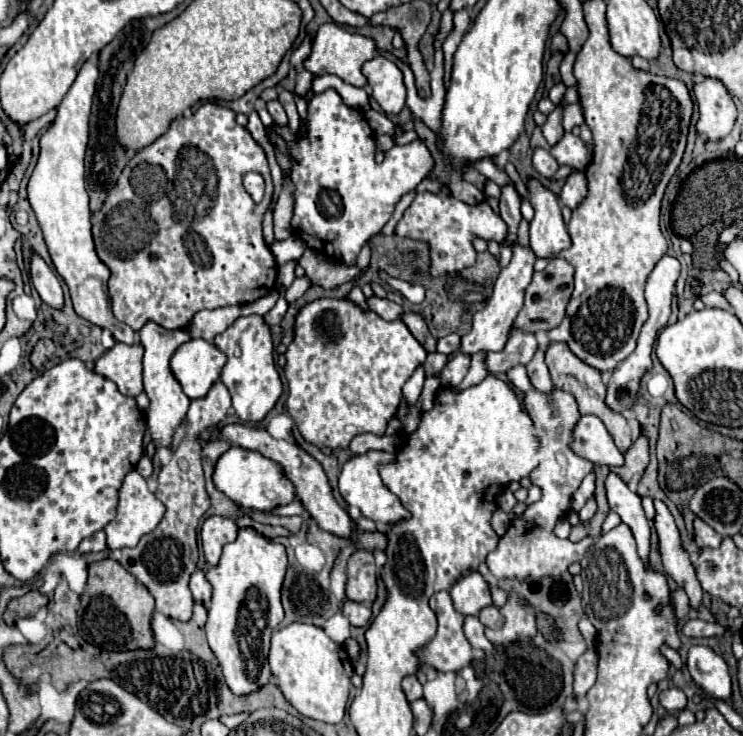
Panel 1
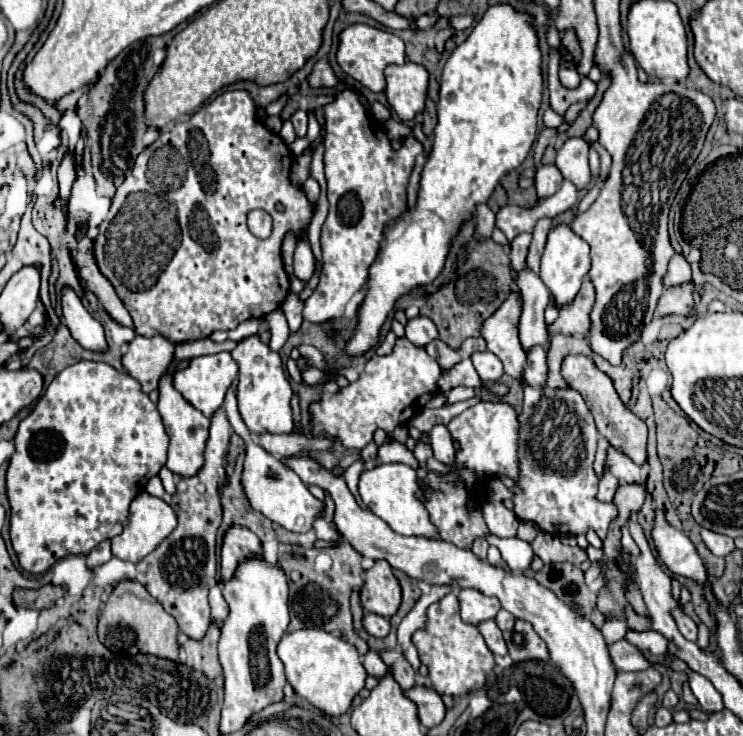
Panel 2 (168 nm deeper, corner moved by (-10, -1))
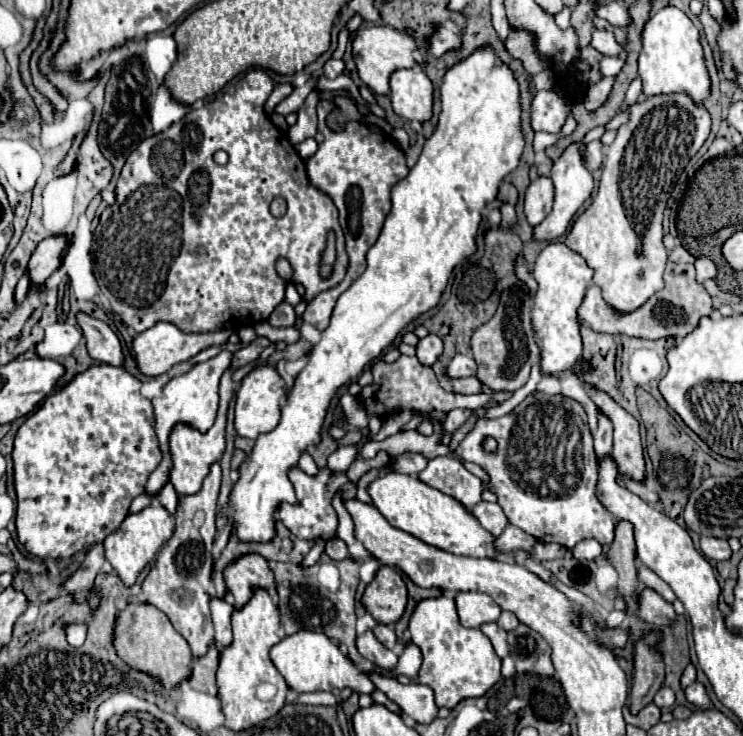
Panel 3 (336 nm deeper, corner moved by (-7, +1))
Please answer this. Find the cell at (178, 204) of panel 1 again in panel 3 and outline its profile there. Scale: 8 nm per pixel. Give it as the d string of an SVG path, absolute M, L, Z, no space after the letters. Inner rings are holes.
M252 70L248 74L244 74L236 84L234 84L234 94L220 94L216 96L212 102L204 104L198 110L188 110L186 116L172 124L166 132L160 132L156 136L146 138L126 160L122 174L118 178L116 184L116 202L112 206L108 206L102 216L100 222L94 230L94 238L92 238L92 270L94 276L98 280L102 298L108 302L110 310L128 326L134 328L136 332L144 332L148 328L152 328L158 322L172 322L178 330L182 332L216 332L222 328L244 328L244 326L254 326L262 320L268 320L270 312L276 308L276 304L280 304L284 300L284 290L286 290L286 282L276 274L276 260L280 256L288 258L292 268L294 268L294 284L302 284L306 288L306 298L312 300L316 294L336 286L346 272L348 266L348 256L344 250L344 236L338 224L338 210L334 206L334 202L322 194L320 190L316 190L310 182L308 182L308 174L306 174L306 164L304 160L298 156L298 152L294 150L294 146L290 144L288 136L284 132L280 132L270 118L264 114L264 102L270 96L274 88L274 82L270 80L270 76L266 76L262 70ZM216 150L224 150L228 154L228 162L224 166L214 162L214 152ZM274 196L282 196L288 202L288 210L282 218L274 218L270 214L270 202ZM328 232L336 234L336 262L332 266L332 272L328 278L322 278L320 274L320 266L322 266L322 252L326 248L326 238Z

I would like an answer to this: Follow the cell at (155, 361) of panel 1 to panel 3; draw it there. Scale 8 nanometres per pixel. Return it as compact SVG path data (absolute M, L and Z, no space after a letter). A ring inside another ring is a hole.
M228 368L222 375L219 385L219 407L214 426L200 434L200 430L192 430L192 426L184 426L184 422L178 422L172 428L170 434L170 454L172 454L172 470L170 470L170 482L174 484L178 494L194 494L200 490L204 476L210 470L210 464L220 460L224 452L224 428L226 428L227 411L230 398L233 396L234 383L232 381L232 370Z

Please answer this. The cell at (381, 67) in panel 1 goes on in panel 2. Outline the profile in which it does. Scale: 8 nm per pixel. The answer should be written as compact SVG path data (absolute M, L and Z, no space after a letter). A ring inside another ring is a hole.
M407 62L403 66L387 66L387 100L395 114L407 122L417 116L417 112L425 110L427 88L429 88L429 72L415 62Z

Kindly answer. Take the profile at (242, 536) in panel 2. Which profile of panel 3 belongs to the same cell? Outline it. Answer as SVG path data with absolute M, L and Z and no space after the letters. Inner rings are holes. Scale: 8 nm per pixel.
M260 554L238 556L224 568L224 582L236 598L236 608L244 606L256 588L274 588L274 574Z

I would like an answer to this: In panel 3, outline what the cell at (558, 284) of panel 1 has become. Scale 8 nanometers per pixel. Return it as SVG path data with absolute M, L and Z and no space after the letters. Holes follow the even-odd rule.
M668 262L664 272L664 288L656 292L640 310L632 314L616 314L602 298L602 290L596 284L590 284L586 290L586 296L580 304L578 318L580 324L590 326L594 332L606 332L606 334L626 334L626 336L638 336L638 338L664 338L672 336L676 340L682 340L686 334L690 334L698 320L702 316L708 316L712 312L712 298L704 290L702 284L696 282L696 272L692 264L674 264Z

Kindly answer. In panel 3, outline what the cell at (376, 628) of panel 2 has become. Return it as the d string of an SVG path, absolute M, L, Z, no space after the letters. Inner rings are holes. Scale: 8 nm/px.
M376 624L376 626L372 628L372 632L374 632L374 636L376 636L386 648L394 648L394 644L396 644L396 634L394 634L394 630L392 630L390 626L386 626L386 624Z

